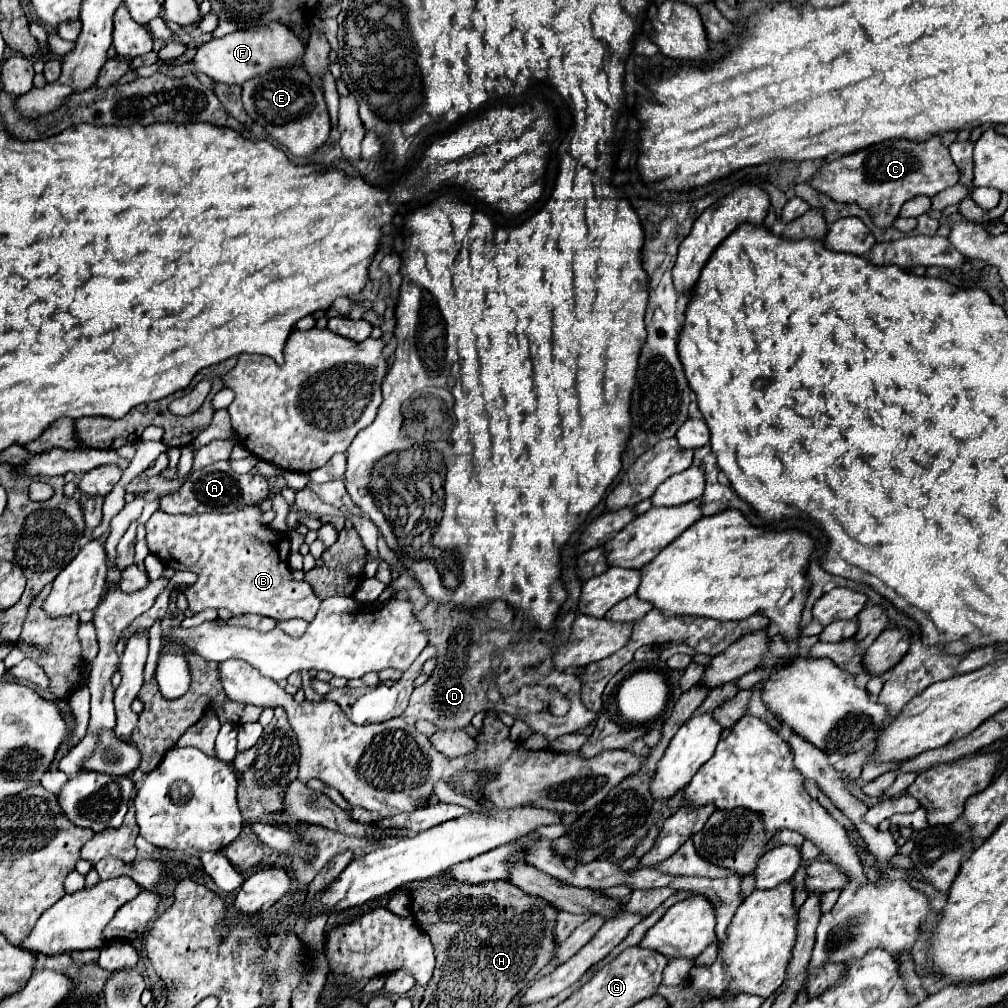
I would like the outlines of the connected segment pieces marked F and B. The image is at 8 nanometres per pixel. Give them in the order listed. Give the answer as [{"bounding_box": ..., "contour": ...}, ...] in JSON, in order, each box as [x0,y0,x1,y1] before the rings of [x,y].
[{"bounding_box":[162,23,304,85],"contour":[[[268,23],[260,29],[246,29],[246,31],[236,31],[230,33],[228,37],[222,39],[212,39],[210,43],[204,43],[196,51],[196,59],[192,63],[184,65],[172,65],[170,69],[162,69],[170,77],[182,77],[190,75],[194,71],[206,73],[210,79],[218,83],[238,83],[242,85],[244,81],[252,79],[254,75],[266,73],[270,67],[280,67],[280,65],[300,65],[300,57],[304,57],[304,45],[300,39],[282,23]]]},{"bounding_box":[146,505,320,621],"contour":[[[258,505],[226,515],[168,515],[156,511],[146,523],[146,541],[150,553],[166,567],[196,573],[196,583],[184,591],[190,611],[194,613],[208,607],[224,607],[234,615],[256,613],[276,621],[294,617],[312,621],[320,607],[320,599],[314,595],[312,587],[292,577],[288,567],[288,533],[278,533],[264,525]]]}]

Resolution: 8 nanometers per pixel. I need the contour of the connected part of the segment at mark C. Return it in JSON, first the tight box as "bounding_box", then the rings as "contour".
{"bounding_box":[808,135,960,229],"contour":[[[934,135],[924,143],[892,139],[866,147],[858,153],[838,157],[830,163],[824,163],[816,171],[816,175],[808,179],[808,183],[818,193],[824,193],[838,203],[856,203],[858,207],[868,211],[876,227],[886,229],[892,227],[900,207],[908,199],[916,195],[934,197],[946,187],[956,185],[958,177],[960,177],[958,167],[954,165],[948,149],[942,145],[940,137]]]}

